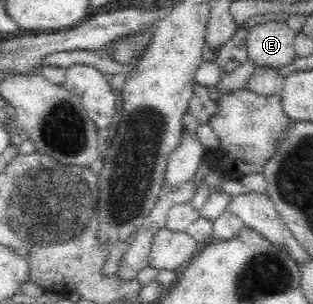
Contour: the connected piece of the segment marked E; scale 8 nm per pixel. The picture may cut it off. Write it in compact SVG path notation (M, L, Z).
M283 20L247 25L245 47L247 59L259 68L275 68L295 61L294 32Z

